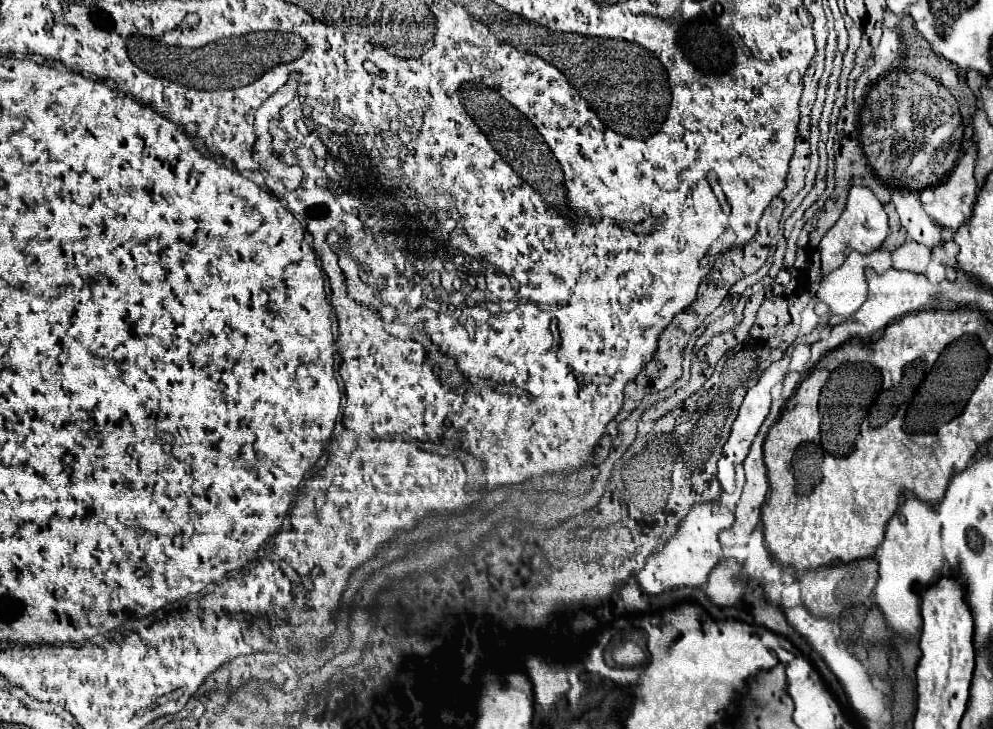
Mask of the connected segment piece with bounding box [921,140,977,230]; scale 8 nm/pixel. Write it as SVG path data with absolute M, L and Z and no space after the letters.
M967 140L965 154L959 158L957 166L937 186L921 192L923 208L935 220L935 224L957 230L959 226L963 226L971 218L973 204L977 200L977 184L973 178L973 168L975 168L975 144L973 144L973 140Z

